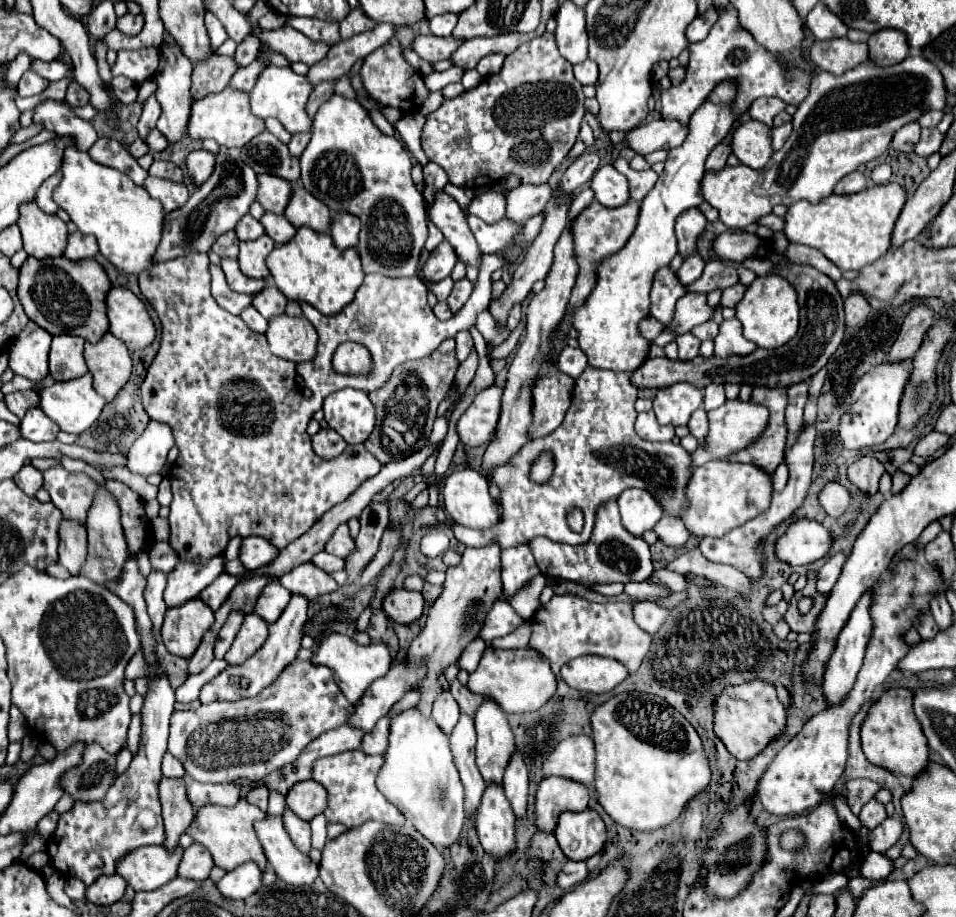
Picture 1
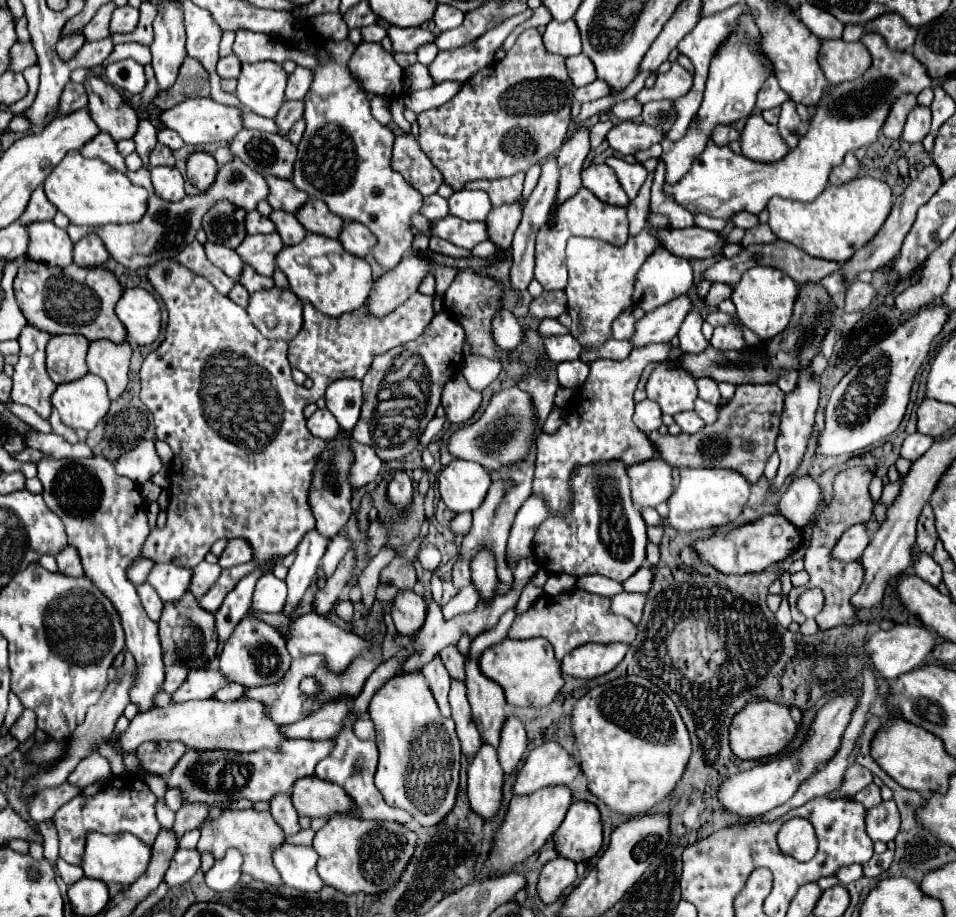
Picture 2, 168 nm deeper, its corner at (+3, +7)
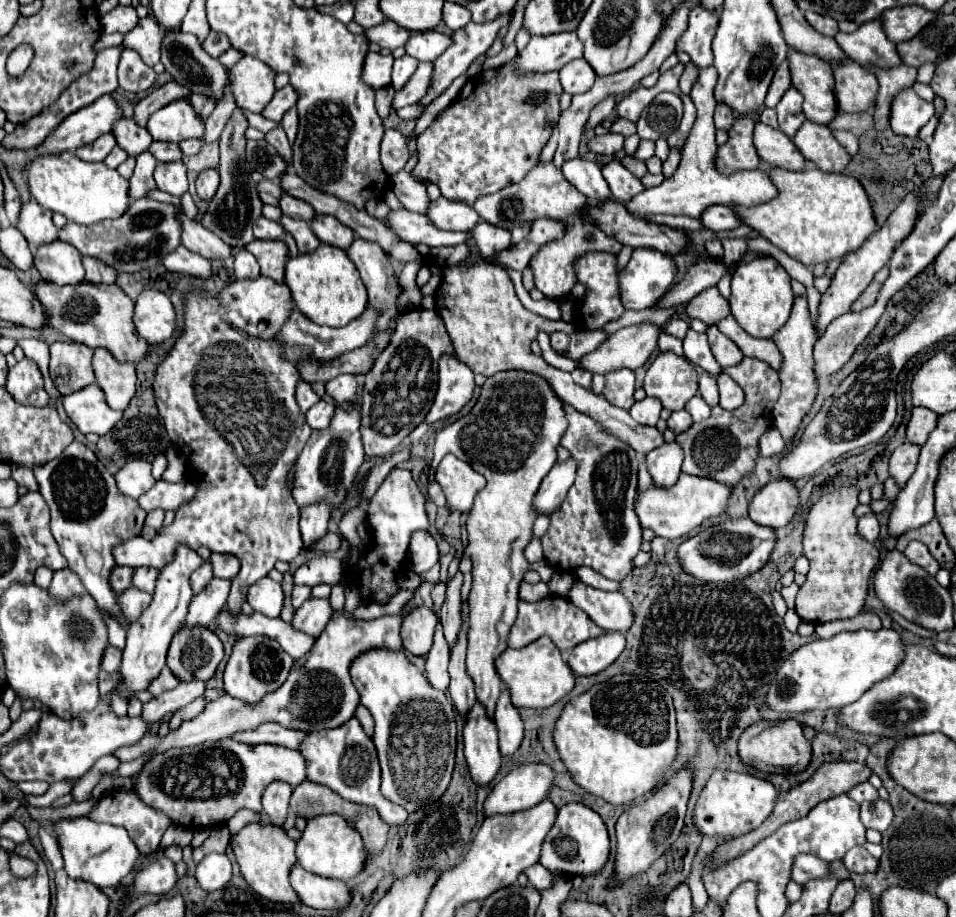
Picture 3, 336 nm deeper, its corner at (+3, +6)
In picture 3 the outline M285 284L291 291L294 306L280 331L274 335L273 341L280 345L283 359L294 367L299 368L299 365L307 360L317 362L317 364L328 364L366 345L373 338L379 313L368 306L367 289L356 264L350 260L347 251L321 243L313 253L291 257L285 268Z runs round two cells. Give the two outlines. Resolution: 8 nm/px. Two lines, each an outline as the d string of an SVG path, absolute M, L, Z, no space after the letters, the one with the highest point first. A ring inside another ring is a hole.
M325 243L313 253L298 254L287 261L285 284L297 309L313 323L328 328L343 328L351 324L368 306L367 289L356 264L350 260L347 251Z
M294 305L288 319L282 325L282 328L273 337L273 341L280 345L282 349L282 357L285 361L290 362L294 367L299 368L303 362L310 360L317 364L328 364L348 352L355 351L373 338L373 332L376 328L376 318L379 315L374 308L367 306L363 315L357 317L351 324L345 325L343 328L328 328L313 323Z

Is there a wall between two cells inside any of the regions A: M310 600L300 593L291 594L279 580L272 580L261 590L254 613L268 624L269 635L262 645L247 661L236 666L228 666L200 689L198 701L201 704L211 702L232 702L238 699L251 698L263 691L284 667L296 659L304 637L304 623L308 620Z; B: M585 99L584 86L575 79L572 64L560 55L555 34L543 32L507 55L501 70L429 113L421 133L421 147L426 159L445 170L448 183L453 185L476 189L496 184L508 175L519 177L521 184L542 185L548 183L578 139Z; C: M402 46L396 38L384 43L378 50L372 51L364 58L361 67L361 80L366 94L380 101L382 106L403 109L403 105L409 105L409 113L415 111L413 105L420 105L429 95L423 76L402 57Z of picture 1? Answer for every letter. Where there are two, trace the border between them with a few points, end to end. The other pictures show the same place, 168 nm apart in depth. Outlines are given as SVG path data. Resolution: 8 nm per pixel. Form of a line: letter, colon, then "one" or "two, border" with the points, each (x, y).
A: two, border (292, 594), (281, 614), (268, 624)
B: one
C: one

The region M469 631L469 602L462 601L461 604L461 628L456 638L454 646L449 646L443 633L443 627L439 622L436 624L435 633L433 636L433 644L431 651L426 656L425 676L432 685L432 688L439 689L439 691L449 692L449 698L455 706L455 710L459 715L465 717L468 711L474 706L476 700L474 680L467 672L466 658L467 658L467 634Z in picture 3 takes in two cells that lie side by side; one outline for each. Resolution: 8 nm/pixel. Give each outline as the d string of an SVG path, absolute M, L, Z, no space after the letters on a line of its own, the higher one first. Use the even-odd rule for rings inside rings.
M469 602L461 604L461 628L456 643L451 646L449 659L449 698L459 715L465 717L476 700L474 680L467 672L467 634L469 631Z
M436 624L431 651L426 656L425 676L432 688L447 692L449 690L449 659L451 646L445 639L443 627Z

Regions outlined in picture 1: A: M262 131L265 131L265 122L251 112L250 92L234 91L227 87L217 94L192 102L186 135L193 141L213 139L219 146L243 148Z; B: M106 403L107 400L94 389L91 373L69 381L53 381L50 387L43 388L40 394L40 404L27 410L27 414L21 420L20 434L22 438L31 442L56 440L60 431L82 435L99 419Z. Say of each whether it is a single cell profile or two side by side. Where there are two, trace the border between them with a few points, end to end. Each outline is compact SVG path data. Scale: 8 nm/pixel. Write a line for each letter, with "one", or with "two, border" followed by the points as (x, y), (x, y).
A: one
B: two, border (40, 405), (40, 408), (60, 430)

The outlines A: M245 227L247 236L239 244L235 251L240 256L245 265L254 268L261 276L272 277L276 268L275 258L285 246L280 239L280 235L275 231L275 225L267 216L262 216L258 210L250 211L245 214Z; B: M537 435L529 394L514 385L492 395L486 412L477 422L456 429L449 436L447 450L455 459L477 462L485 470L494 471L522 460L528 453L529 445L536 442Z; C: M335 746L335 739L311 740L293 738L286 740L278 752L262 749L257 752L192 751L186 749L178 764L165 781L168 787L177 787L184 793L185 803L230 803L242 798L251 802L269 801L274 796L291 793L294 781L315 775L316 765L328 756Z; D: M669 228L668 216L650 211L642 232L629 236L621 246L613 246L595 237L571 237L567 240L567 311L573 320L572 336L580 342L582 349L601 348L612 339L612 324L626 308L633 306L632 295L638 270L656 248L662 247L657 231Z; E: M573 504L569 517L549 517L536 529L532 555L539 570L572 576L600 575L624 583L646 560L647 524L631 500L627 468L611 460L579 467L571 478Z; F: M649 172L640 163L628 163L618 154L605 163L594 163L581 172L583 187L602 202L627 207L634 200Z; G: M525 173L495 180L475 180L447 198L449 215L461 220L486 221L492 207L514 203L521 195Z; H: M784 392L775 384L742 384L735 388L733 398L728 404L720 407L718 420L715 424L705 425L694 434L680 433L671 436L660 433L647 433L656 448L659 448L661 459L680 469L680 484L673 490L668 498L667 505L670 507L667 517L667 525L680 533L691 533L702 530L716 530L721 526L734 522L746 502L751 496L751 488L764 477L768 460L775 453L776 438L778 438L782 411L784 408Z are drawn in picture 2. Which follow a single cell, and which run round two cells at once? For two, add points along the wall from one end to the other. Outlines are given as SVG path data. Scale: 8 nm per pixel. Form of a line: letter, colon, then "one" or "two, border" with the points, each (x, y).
A: two, border (275, 231), (261, 233), (247, 234)
B: one
C: one
D: one
E: one
F: two, border (604, 163), (615, 174), (621, 188), (631, 200)
G: two, border (465, 189), (481, 189), (487, 194), (492, 206)
H: two, border (680, 469), (687, 466), (730, 468), (739, 471), (753, 484)

